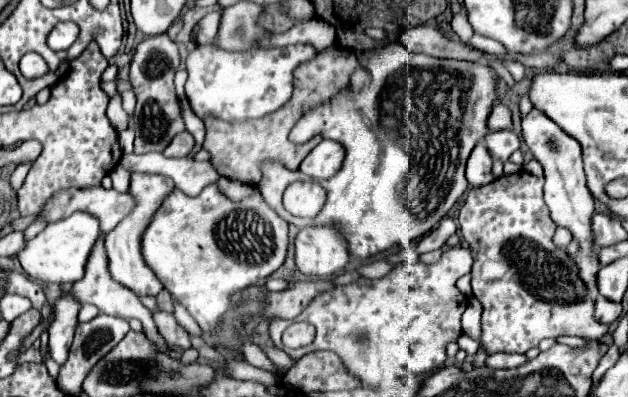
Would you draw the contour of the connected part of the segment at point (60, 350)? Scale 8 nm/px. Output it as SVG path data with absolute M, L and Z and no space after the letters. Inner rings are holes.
M64 294L56 302L56 318L50 324L50 356L58 366L64 366L68 360L68 350L72 344L74 328L78 324L78 310L80 304L72 300L70 294Z

